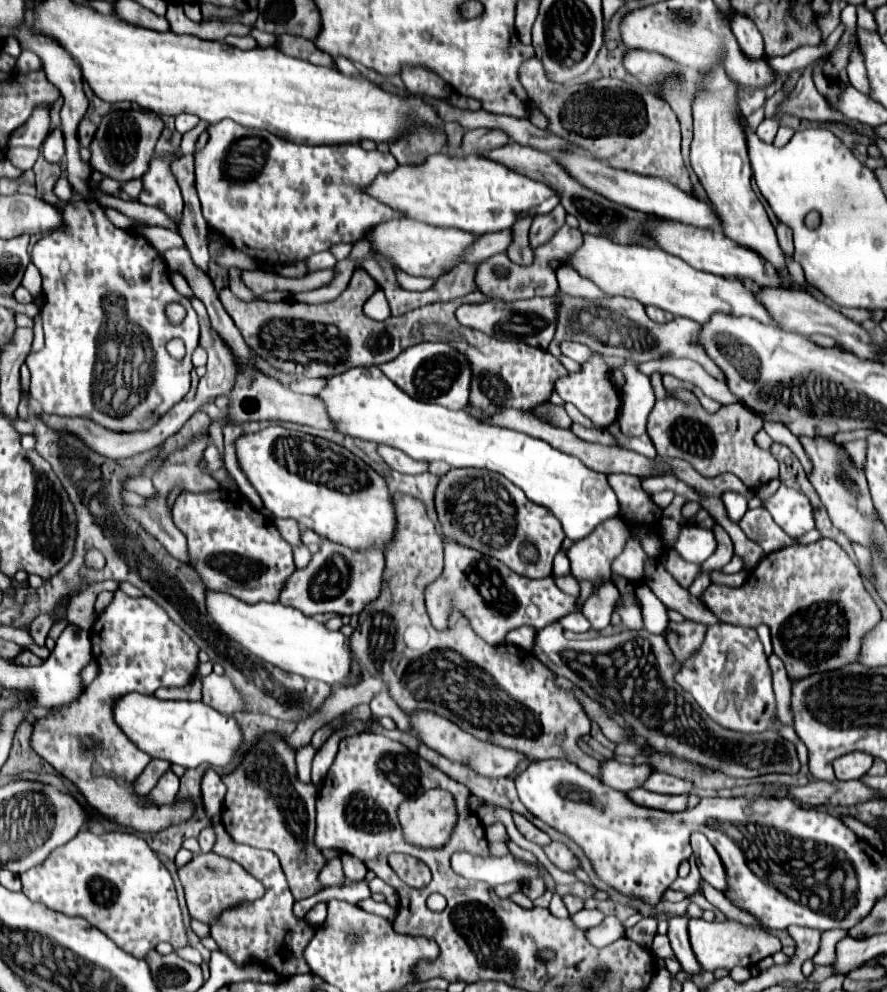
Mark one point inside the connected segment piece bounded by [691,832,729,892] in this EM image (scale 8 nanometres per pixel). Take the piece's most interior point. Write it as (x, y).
(710, 865)

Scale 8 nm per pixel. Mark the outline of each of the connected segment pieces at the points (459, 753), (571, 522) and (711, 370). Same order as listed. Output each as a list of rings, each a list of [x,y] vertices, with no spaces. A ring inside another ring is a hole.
[[[413,712],[411,720],[417,724],[417,736],[421,736],[421,740],[437,750],[439,754],[443,754],[445,758],[453,760],[453,762],[461,762],[467,764],[471,770],[475,770],[477,774],[483,776],[491,776],[491,778],[499,778],[499,776],[511,776],[515,772],[515,768],[527,760],[525,754],[509,750],[509,748],[501,748],[501,746],[493,746],[489,742],[481,742],[475,736],[469,736],[467,732],[463,732],[461,728],[457,728],[453,722],[439,718],[431,712]]]
[[[359,366],[331,378],[319,398],[323,398],[341,434],[399,448],[415,460],[443,460],[451,468],[485,468],[503,474],[523,488],[531,502],[551,510],[561,522],[565,536],[573,542],[589,536],[601,522],[621,516],[619,500],[605,474],[589,470],[579,458],[539,438],[481,424],[465,416],[463,410],[453,412],[439,404],[415,400],[395,386],[379,366]]]
[[[561,296],[561,320],[555,332],[553,342],[549,344],[549,352],[559,358],[561,352],[557,344],[561,340],[571,340],[571,342],[581,342],[587,344],[589,348],[599,350],[605,356],[619,356],[619,358],[631,358],[635,362],[647,362],[647,360],[659,360],[659,358],[689,358],[703,366],[707,374],[713,378],[727,382],[723,370],[707,356],[705,348],[701,346],[701,324],[689,320],[689,318],[675,318],[665,324],[653,322],[645,314],[645,306],[639,300],[631,298],[605,298],[605,300],[579,300],[579,298],[569,298]]]

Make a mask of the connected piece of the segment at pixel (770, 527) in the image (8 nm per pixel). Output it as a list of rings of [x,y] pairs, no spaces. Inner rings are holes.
[[[765,508],[747,510],[739,522],[739,528],[747,534],[747,538],[757,542],[765,550],[765,554],[771,554],[777,548],[799,544],[797,538],[785,534],[783,528],[775,524],[775,520]]]

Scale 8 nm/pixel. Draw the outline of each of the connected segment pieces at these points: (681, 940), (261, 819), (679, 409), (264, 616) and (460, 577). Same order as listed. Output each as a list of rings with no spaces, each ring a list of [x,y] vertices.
[[[677,916],[669,920],[669,940],[671,940],[671,948],[677,956],[677,960],[683,964],[683,970],[689,974],[701,974],[703,968],[697,962],[691,944],[689,944],[689,932],[687,932],[687,918],[685,916]]]
[[[265,736],[245,756],[245,762],[233,774],[225,776],[223,782],[227,786],[227,796],[221,818],[229,836],[239,844],[275,852],[295,900],[313,896],[321,888],[317,876],[325,864],[325,858],[315,844],[317,788],[297,780],[295,752],[283,738]]]
[[[675,388],[675,390],[667,390],[667,398],[665,400],[657,400],[653,410],[649,412],[647,418],[647,434],[653,440],[657,454],[659,456],[669,456],[669,458],[681,458],[685,462],[689,462],[699,474],[713,478],[717,474],[723,472],[733,472],[741,482],[745,482],[747,488],[755,488],[755,486],[763,486],[767,484],[771,478],[777,478],[779,474],[779,464],[775,460],[775,456],[767,450],[761,450],[755,444],[755,434],[761,430],[761,418],[747,410],[743,404],[729,404],[729,406],[721,406],[719,412],[709,414],[697,400],[697,396],[693,392],[689,392],[687,388]]]
[[[207,592],[207,608],[217,626],[251,650],[261,660],[303,678],[313,678],[329,684],[331,688],[347,688],[361,682],[361,674],[353,674],[353,650],[349,638],[339,630],[329,630],[325,624],[315,618],[305,616],[303,612],[283,606],[283,604],[245,604],[223,592]]]
[[[445,538],[445,572],[441,580],[435,580],[425,592],[425,604],[429,618],[435,628],[447,626],[449,608],[461,610],[475,634],[479,634],[487,644],[501,644],[509,630],[517,626],[533,626],[543,628],[545,624],[553,624],[559,618],[579,612],[579,598],[573,598],[559,590],[553,578],[529,580],[509,570],[495,558],[489,558],[469,546],[463,546],[451,538]]]

